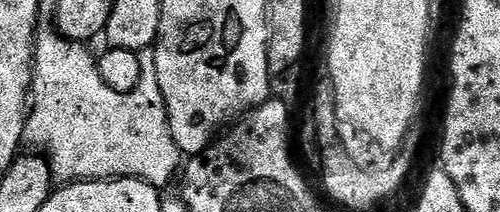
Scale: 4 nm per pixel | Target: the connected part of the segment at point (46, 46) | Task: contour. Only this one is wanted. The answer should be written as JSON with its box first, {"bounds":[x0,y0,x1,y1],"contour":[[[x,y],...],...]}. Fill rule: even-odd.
{"bounds":[23,30,182,189],"contour":[[[55,30],[37,31],[32,91],[28,120],[24,124],[23,143],[27,147],[29,144],[32,147],[29,149],[46,157],[53,177],[60,182],[127,178],[145,180],[155,188],[167,189],[167,184],[172,179],[175,181],[181,171],[182,153],[170,134],[168,111],[155,71],[145,70],[133,92],[118,94],[118,90],[110,90],[110,86],[102,82],[96,69],[97,57],[91,56],[87,50],[83,43],[70,41]]]}

